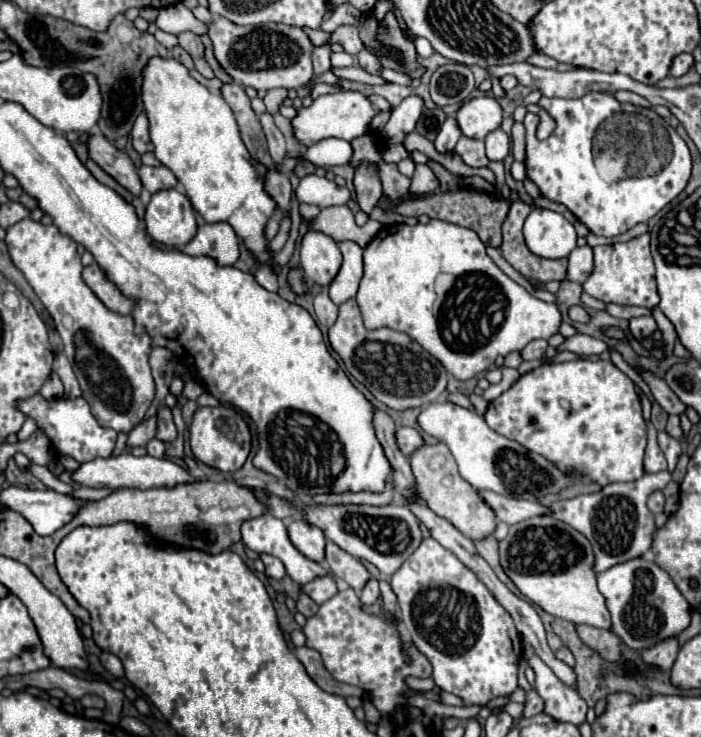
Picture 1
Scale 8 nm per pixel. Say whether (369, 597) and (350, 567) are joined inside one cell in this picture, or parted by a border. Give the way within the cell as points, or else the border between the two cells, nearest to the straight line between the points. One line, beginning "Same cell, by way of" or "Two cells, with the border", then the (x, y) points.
Two cells, with the border (358, 594), (364, 589), (364, 586), (366, 586), (366, 584), (372, 578)

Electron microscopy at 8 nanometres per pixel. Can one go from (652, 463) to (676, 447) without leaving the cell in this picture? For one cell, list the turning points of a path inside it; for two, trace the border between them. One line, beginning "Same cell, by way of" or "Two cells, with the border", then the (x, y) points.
Two cells, with the border (659, 432), (657, 436), (658, 444), (660, 445), (660, 448), (662, 449), (664, 456), (666, 457), (667, 471)

